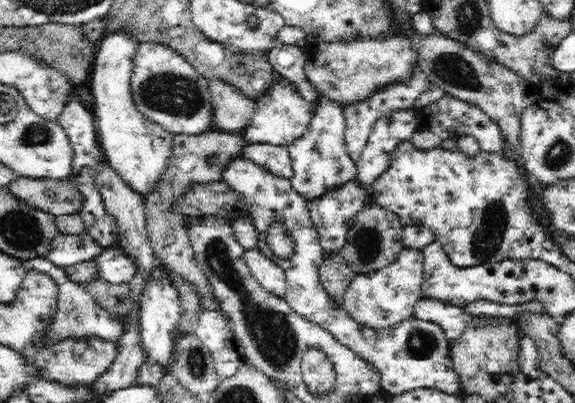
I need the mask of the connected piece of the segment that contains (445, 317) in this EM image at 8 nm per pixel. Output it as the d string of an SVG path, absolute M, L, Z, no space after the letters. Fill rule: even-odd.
M427 297L416 304L413 318L442 326L442 331L449 340L460 338L469 320L463 308Z

